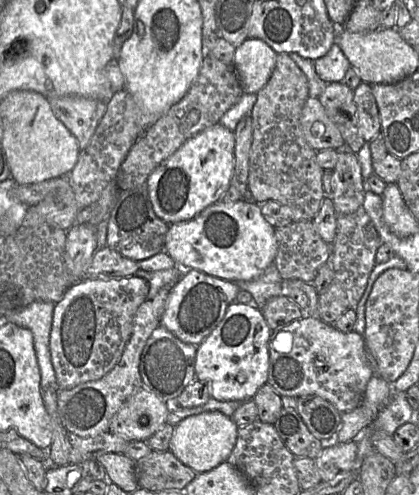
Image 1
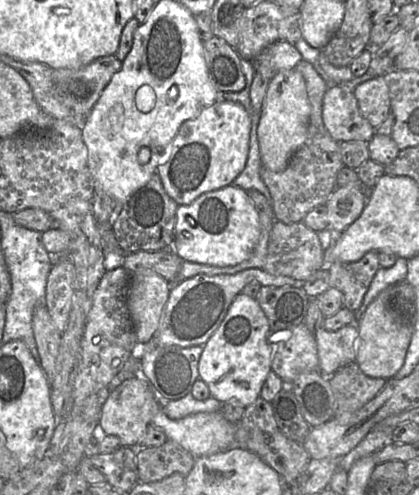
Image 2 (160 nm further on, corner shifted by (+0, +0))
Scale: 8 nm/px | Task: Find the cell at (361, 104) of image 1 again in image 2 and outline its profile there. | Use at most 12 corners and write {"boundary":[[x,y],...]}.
{"boundary":[[384,76],[353,90],[362,116],[377,129],[391,113]]}

